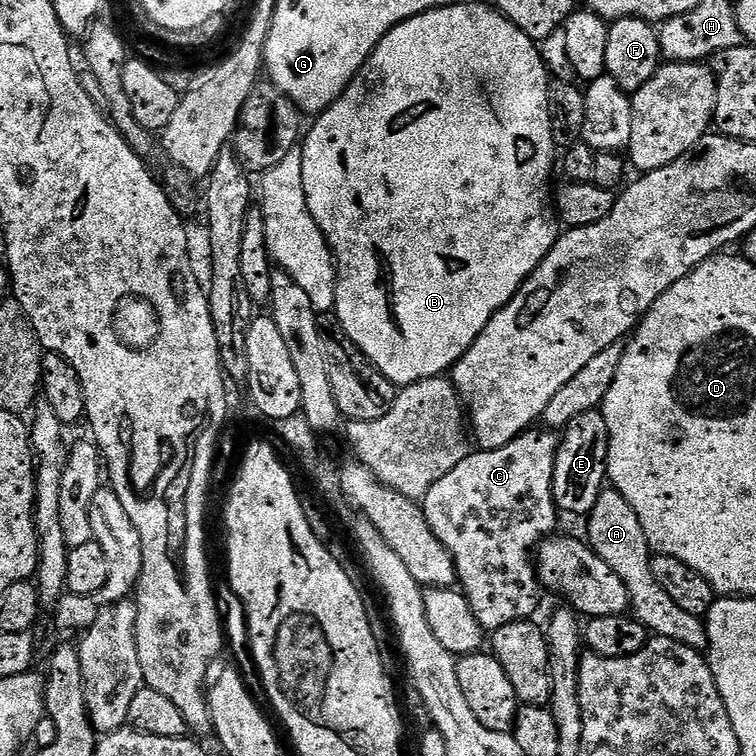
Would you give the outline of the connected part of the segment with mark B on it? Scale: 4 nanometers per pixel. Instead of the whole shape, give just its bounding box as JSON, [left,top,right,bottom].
[300,2,562,386]

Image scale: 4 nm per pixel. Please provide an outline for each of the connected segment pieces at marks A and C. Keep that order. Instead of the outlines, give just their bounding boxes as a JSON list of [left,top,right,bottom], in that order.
[[586,486,708,650],[422,426,560,633]]

